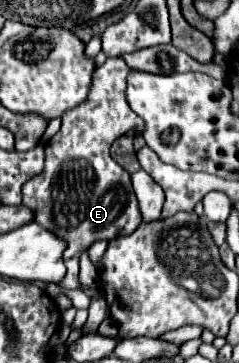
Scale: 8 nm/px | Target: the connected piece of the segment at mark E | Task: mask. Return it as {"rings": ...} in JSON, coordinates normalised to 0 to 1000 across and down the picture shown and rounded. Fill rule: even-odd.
{"rings":[[[452,160],[418,187],[393,193],[368,270],[343,292],[318,292],[318,303],[285,303],[285,314],[259,320],[259,353],[201,391],[184,468],[92,512],[92,567],[142,584],[142,612],[184,623],[192,634],[218,634],[218,645],[234,645],[243,656],[268,656],[268,716],[335,705],[410,661],[460,667],[469,656],[552,645],[586,623],[586,579],[544,507],[544,479],[502,463],[460,430],[460,402],[485,380],[548,358],[565,358],[569,369],[603,364],[603,331],[586,331],[586,320],[561,314],[527,281],[519,248],[536,204],[544,187],[510,160]]]}

